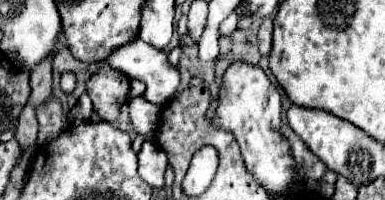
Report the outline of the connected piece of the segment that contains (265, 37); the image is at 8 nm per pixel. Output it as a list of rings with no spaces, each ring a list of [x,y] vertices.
[[[266,17],[258,31],[258,47],[262,55],[270,55],[272,51],[272,17]]]

